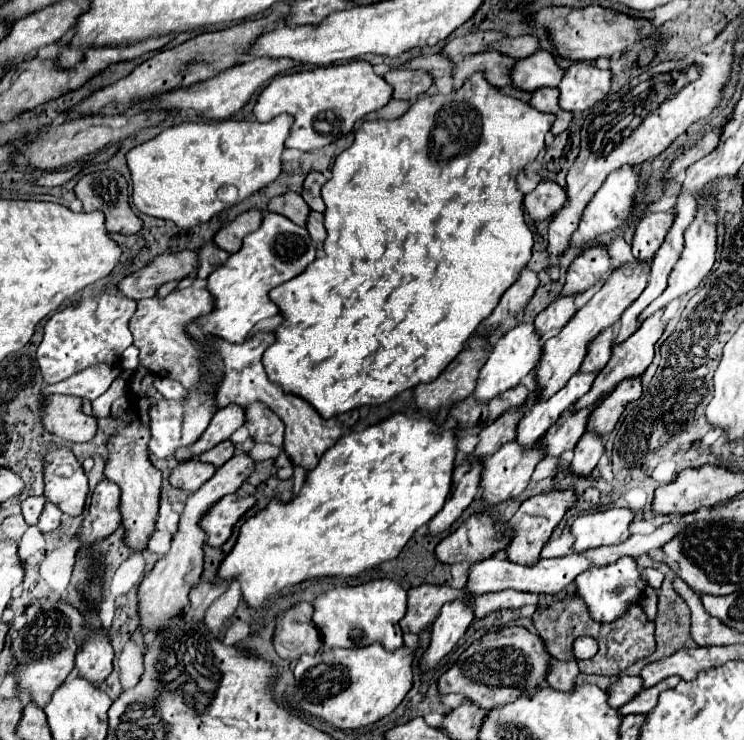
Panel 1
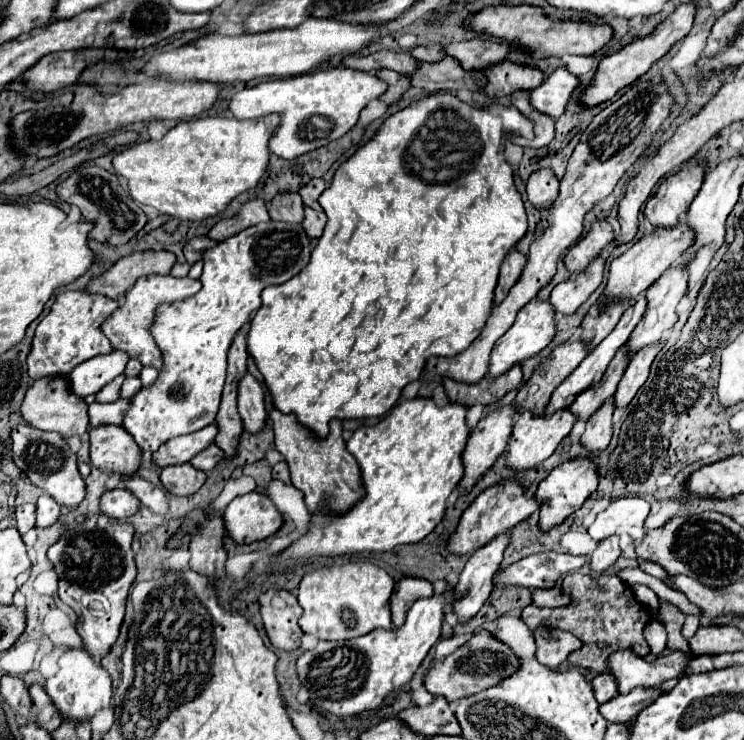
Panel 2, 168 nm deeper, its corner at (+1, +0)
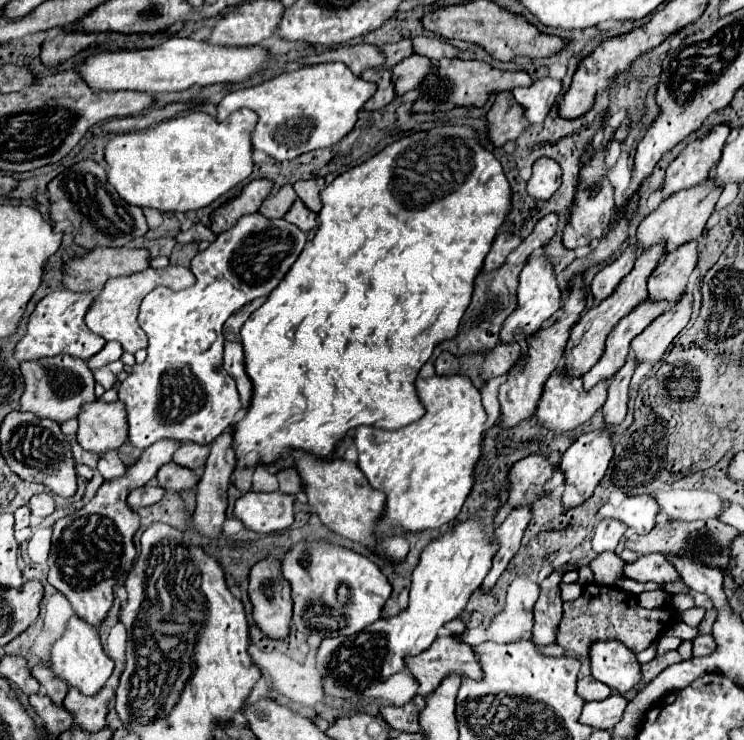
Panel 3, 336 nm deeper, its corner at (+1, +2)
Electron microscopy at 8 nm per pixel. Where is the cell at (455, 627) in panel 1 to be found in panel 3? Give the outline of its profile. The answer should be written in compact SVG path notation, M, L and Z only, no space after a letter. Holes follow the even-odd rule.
M516 507L516 509L510 511L506 521L494 529L494 539L492 541L494 541L494 545L498 545L498 551L492 559L492 569L482 583L484 591L488 591L488 589L492 589L492 585L496 585L498 577L508 567L508 561L516 555L530 517L532 517L530 507Z

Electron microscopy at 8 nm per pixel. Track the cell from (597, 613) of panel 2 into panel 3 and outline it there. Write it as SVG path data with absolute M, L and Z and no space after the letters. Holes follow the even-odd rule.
M586 583L582 595L576 601L564 603L564 617L558 627L558 645L566 649L572 657L590 657L590 645L594 641L616 639L624 643L634 653L644 651L650 641L670 625L672 613L668 609L644 609L638 605L638 597L622 591L620 587L602 587L596 583Z

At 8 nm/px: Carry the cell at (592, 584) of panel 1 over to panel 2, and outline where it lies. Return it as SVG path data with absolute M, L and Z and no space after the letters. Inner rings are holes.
M612 535L612 537L606 537L606 539L602 539L598 543L598 549L594 551L592 563L590 563L590 567L592 567L594 573L604 573L604 571L608 571L608 569L614 567L616 559L620 557L618 541L620 539L616 535Z

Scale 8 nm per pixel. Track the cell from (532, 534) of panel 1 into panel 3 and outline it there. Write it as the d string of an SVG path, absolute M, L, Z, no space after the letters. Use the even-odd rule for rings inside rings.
M602 431L602 433L584 433L580 435L562 455L562 461L558 465L558 469L564 473L564 493L562 493L562 505L566 509L574 509L578 505L582 505L596 489L596 485L600 483L600 479L604 477L608 463L612 459L612 441L610 441L610 433Z

